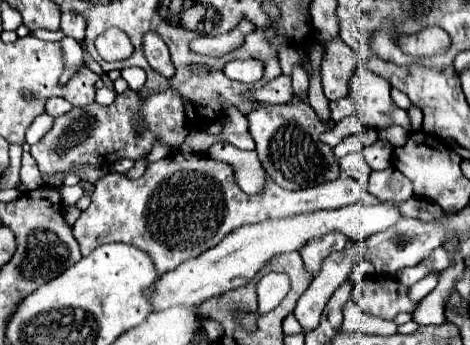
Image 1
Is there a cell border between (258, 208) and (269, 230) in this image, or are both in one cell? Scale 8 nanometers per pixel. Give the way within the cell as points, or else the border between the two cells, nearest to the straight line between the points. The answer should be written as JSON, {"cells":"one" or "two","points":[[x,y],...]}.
{"cells":"two","points":[[228,236],[228,233],[232,233],[232,231],[244,225],[287,219],[288,217],[300,216],[302,213],[305,213]]}

